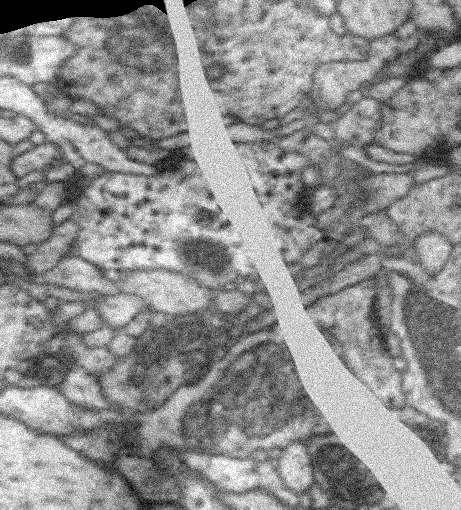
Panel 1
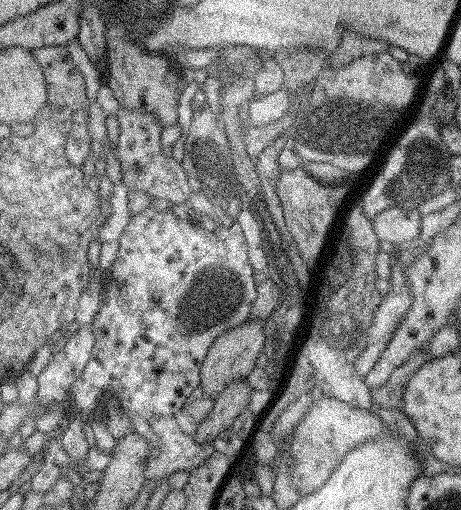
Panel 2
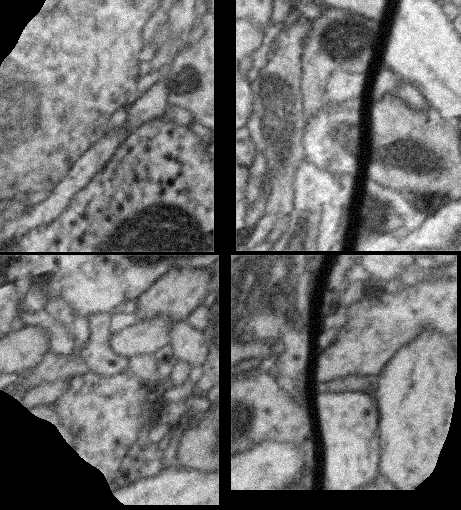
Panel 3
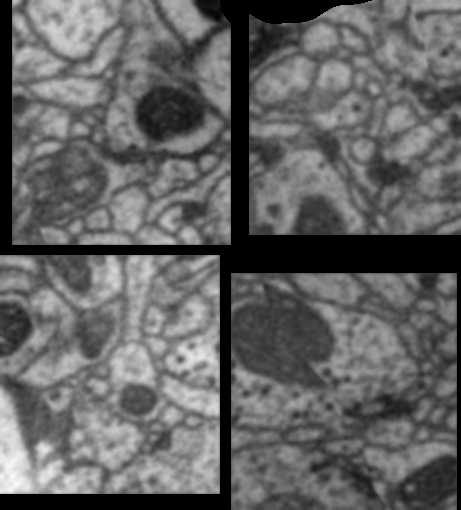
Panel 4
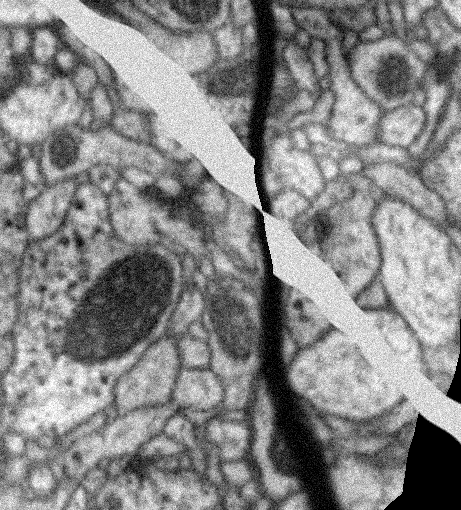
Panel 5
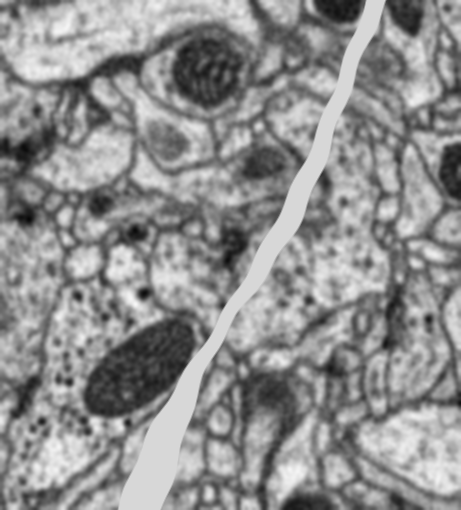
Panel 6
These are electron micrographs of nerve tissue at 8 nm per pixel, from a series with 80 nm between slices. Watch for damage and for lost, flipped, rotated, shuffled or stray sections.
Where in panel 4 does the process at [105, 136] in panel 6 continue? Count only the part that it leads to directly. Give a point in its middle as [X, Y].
[115, 441]

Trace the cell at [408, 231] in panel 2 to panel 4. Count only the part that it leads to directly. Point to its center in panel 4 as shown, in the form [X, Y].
[400, 116]

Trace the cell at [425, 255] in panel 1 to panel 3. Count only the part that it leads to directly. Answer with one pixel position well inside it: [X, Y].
[344, 87]

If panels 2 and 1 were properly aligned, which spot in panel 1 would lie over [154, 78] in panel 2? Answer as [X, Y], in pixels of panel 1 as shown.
[426, 126]

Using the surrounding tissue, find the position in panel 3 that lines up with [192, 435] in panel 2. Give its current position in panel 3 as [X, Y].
[116, 338]

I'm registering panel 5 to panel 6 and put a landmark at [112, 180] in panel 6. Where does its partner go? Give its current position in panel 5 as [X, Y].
[74, 126]

